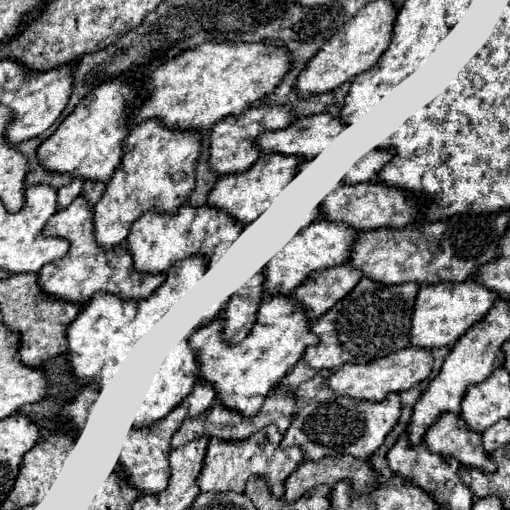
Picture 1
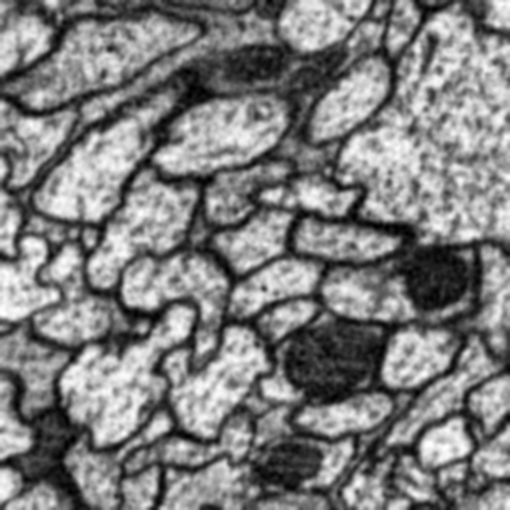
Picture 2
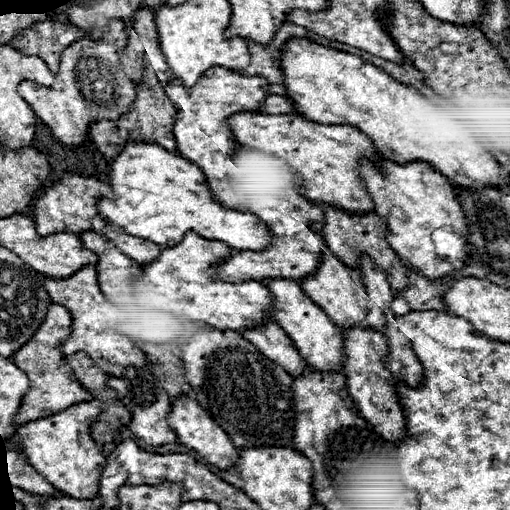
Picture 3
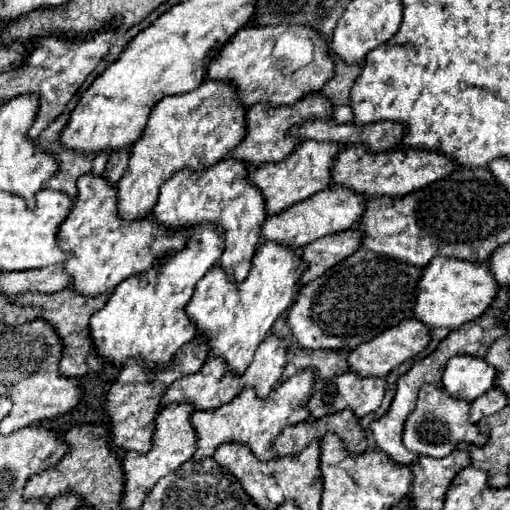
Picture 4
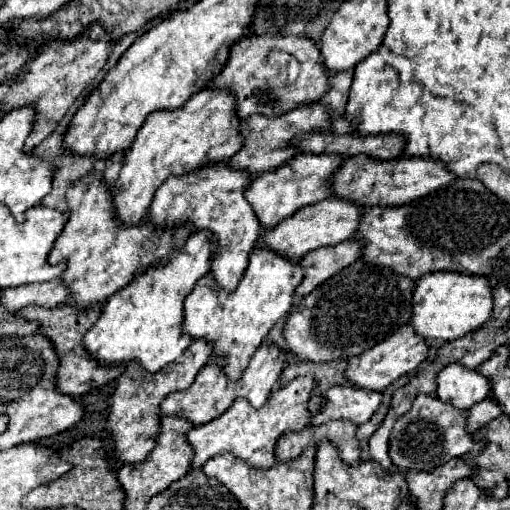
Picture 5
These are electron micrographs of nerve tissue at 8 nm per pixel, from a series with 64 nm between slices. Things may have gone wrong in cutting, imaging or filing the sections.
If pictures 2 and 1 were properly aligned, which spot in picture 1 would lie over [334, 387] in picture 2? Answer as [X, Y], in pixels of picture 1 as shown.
[381, 346]

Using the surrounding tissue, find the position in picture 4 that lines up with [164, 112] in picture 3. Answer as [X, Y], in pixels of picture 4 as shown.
[59, 303]

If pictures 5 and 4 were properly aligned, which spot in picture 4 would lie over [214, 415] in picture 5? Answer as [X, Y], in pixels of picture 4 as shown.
[225, 397]

